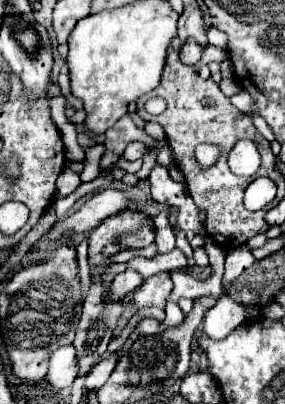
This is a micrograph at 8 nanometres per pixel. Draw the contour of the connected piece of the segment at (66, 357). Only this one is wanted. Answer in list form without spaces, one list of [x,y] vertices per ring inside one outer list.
[[[61,346],[57,348],[51,358],[49,358],[49,372],[47,372],[47,382],[53,388],[69,388],[77,376],[77,358],[75,358],[75,348]]]

